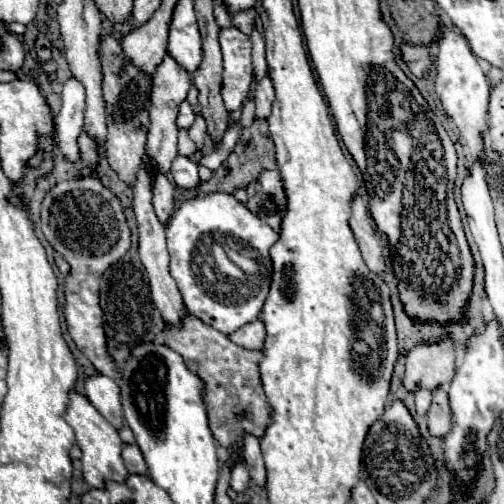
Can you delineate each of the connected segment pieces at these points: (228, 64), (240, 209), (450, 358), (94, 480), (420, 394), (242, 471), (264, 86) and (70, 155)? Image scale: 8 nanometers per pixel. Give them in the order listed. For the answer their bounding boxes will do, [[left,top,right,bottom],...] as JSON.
[[220,28,254,112],[166,192,278,334],[404,340,458,392],[66,392,130,488],[416,390,432,416],[230,464,250,492],[254,72,274,118],[56,78,86,162]]

